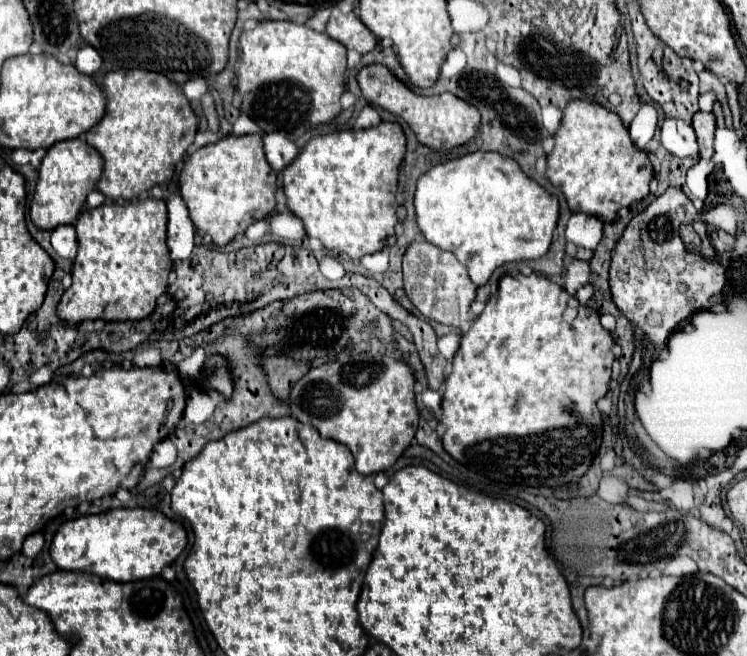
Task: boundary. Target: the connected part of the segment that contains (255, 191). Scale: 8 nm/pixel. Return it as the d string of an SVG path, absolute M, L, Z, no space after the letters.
M254 133L254 135L226 135L220 141L196 149L182 173L180 173L180 195L186 201L188 209L190 209L190 219L194 223L194 227L198 231L204 231L206 235L212 237L214 245L228 245L236 235L242 235L248 225L252 225L254 221L266 219L274 207L276 207L276 173L268 167L268 161L264 159L264 147L262 147L262 135Z

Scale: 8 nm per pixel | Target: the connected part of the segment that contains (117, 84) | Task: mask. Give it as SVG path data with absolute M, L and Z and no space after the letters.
M130 69L108 73L104 79L104 93L108 99L106 115L86 133L86 141L96 147L98 153L104 157L104 175L98 183L98 191L112 199L132 199L150 191L154 185L170 183L176 163L194 143L194 135L198 131L198 117L190 107L190 101L184 97L182 89L160 73Z

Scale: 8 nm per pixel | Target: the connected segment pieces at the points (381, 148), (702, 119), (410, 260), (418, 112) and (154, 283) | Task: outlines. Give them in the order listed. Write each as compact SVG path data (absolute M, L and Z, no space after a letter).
M382 121L368 129L347 129L340 133L320 135L306 143L300 155L282 171L282 187L288 197L288 207L296 213L306 227L308 237L316 237L328 251L344 251L350 259L360 261L368 253L382 251L398 223L398 171L406 155L406 135L400 123Z
M698 111L692 119L692 127L698 135L700 145L700 157L710 161L714 155L714 129L716 129L716 117L714 113L702 113Z
M416 239L404 253L404 289L416 309L426 317L442 325L450 325L466 333L474 321L470 315L470 305L476 299L476 285L468 277L468 269L460 265L456 255L428 243L426 239Z
M366 65L358 71L356 79L362 89L362 95L368 99L370 105L382 107L382 109L402 117L412 127L418 141L436 151L450 151L454 147L468 143L480 127L480 113L474 105L458 99L452 93L430 95L430 97L418 95L418 93L410 91L398 77L394 77L386 65Z
M142 199L138 203L104 203L96 209L84 209L76 221L78 233L78 255L72 267L72 287L64 291L58 305L58 315L72 325L80 325L84 319L124 321L148 317L160 295L166 293L168 273L172 271L170 251L166 245L166 201L164 199Z

